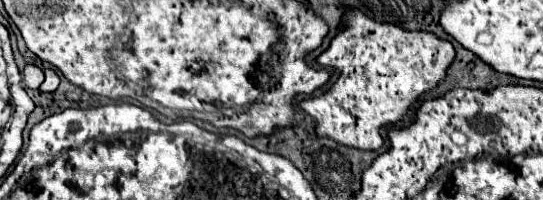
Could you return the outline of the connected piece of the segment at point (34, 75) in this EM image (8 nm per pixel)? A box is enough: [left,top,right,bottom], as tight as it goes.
[22,65,44,89]

